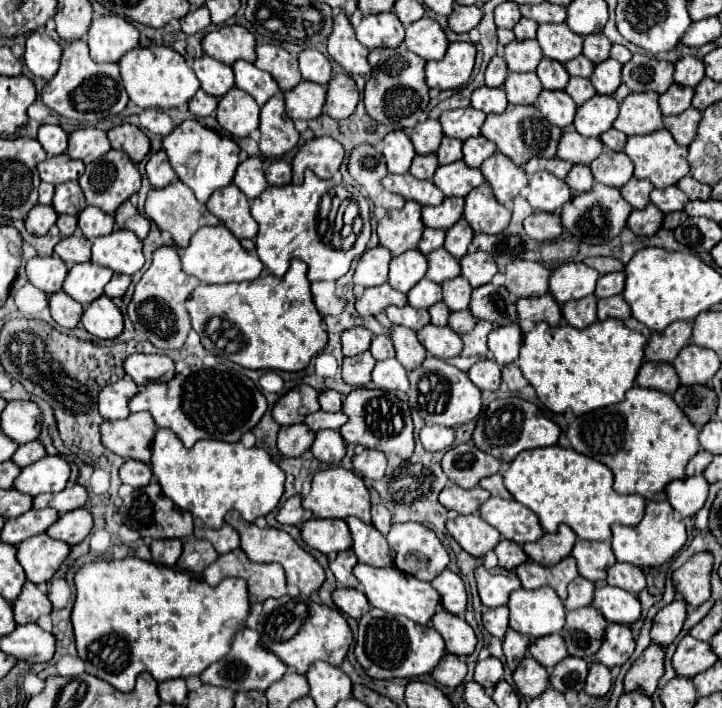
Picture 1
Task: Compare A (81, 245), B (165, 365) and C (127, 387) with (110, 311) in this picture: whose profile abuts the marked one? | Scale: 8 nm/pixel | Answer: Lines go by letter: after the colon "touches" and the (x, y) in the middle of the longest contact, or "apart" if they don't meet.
A: apart
B: apart
C: apart

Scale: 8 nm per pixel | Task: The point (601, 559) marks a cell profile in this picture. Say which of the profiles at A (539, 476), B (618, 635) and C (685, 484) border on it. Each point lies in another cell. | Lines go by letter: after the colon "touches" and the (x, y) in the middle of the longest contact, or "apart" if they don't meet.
A: touches (594, 541)
B: apart
C: apart

